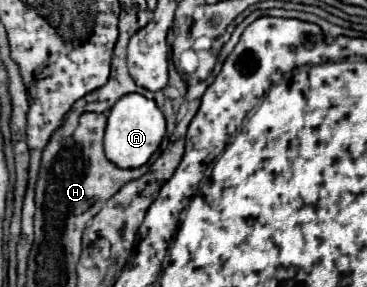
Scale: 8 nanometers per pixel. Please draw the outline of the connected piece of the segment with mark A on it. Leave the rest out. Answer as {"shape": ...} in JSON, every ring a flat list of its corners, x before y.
{"shape":[[126,94,122,96,108,114,106,134,104,134,104,152,106,158,118,168,140,168,150,160,150,156,158,150,166,132,166,120,154,100,148,100,142,94]]}

